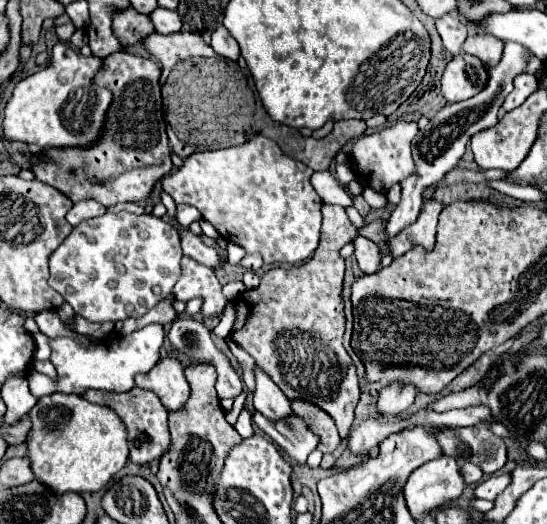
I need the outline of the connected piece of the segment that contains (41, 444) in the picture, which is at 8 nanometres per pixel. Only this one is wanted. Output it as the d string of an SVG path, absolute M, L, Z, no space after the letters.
M52 393L38 399L28 417L32 429L26 447L32 473L56 495L100 491L128 461L126 429L116 413L104 405L88 403L80 395Z

